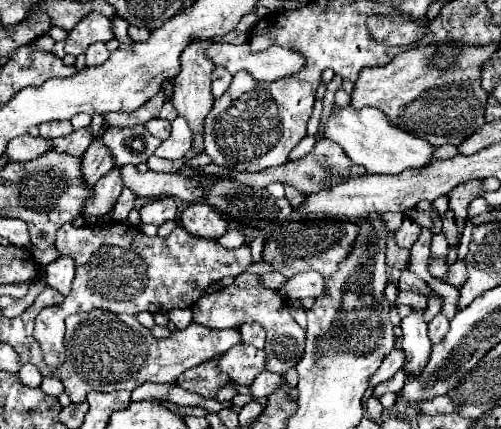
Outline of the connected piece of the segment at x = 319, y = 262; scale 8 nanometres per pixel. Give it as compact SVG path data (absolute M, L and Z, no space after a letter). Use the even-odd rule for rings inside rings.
M327 217L289 221L287 225L275 229L275 233L267 239L263 247L263 261L271 263L287 279L305 271L317 271L323 277L331 277L339 269L339 263L351 255L357 235L359 225L351 221L335 221Z

